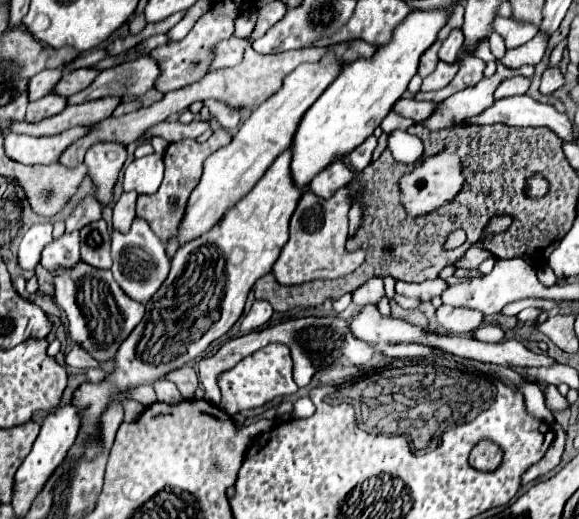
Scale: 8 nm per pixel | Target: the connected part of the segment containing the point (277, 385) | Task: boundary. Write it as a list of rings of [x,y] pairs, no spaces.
[[[269,344],[261,350],[257,350],[255,354],[241,360],[235,368],[223,372],[219,386],[221,386],[221,396],[223,396],[221,408],[229,416],[235,416],[237,412],[243,412],[249,408],[263,406],[265,402],[269,402],[281,394],[287,396],[288,391],[297,390],[297,384],[293,380],[293,358],[289,354],[289,348],[285,348],[281,344]]]

